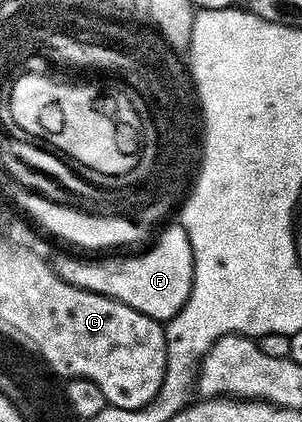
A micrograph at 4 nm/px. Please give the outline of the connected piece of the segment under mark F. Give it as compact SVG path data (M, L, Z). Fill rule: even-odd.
M173 223L169 225L161 233L161 238L150 247L146 253L141 253L138 257L109 257L113 255L105 255L102 261L88 261L85 257L72 257L69 253L57 253L54 257L51 257L51 264L56 273L63 278L67 283L71 283L75 287L79 287L83 291L91 291L92 293L98 293L104 297L110 297L115 299L119 303L123 303L127 307L131 307L135 311L139 311L143 315L147 315L151 319L160 321L162 323L167 323L171 318L182 309L183 306L187 303L187 299L191 295L191 283L193 282L193 252L191 251L191 243L187 239L187 231L179 223Z

